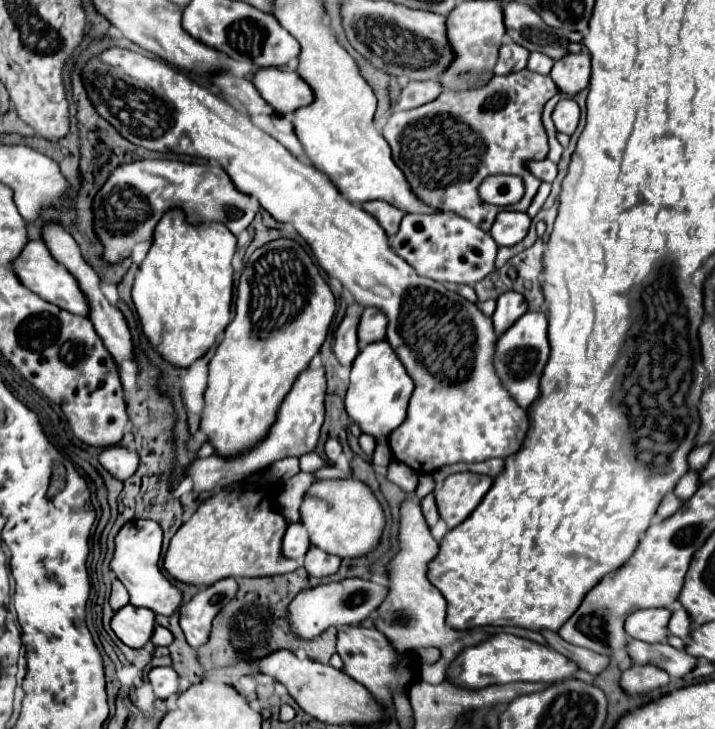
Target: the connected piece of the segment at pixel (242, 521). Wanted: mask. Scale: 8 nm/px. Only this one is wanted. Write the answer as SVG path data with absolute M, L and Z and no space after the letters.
M240 483L220 489L176 531L164 555L164 569L178 581L206 589L226 577L266 577L292 573L300 563L282 557L284 517L274 509L272 491L244 491Z

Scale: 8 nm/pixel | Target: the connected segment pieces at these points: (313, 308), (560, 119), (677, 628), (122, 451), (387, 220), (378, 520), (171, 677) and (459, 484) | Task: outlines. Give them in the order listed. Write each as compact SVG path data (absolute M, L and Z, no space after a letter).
M276 239L254 251L240 277L236 315L226 327L224 339L208 363L208 385L204 391L200 431L216 449L216 455L236 457L266 439L284 397L290 393L294 381L308 367L312 357L320 351L334 311L334 295L302 245L292 239Z
M566 97L566 99L560 99L558 105L554 107L554 113L552 113L552 119L554 119L554 125L560 133L566 133L566 135L572 135L576 125L578 125L578 119L580 119L580 107L574 99Z
M678 607L674 613L672 613L672 619L670 619L670 625L668 625L670 633L680 637L680 639L686 639L690 635L690 617L686 613L686 609Z
M120 445L106 447L100 453L98 461L118 481L126 481L138 469L138 453L128 451L126 447L120 447Z
M366 201L362 205L362 209L366 213L370 213L380 223L380 227L384 229L384 233L388 237L392 237L398 231L398 225L400 225L400 221L404 217L404 213L400 209L396 209L394 205L386 203L386 201Z
M358 479L314 481L300 505L300 521L310 535L310 543L342 559L370 553L382 535L384 513L370 487Z
M156 667L150 671L150 683L154 693L160 699L168 699L170 695L178 693L178 673L172 667Z
M456 473L446 477L442 489L434 493L438 513L454 529L460 525L482 501L486 491L492 487L492 477L478 473Z

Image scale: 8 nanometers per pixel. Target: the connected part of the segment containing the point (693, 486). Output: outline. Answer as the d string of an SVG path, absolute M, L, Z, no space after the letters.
M688 472L679 480L674 489L674 493L682 499L683 502L686 502L694 495L699 486L699 472Z

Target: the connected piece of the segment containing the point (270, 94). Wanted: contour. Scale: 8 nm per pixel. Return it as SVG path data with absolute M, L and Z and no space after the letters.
M289 63L282 69L279 67L266 67L266 69L260 69L252 77L252 83L258 89L258 93L262 95L262 99L266 99L266 103L278 115L294 113L298 107L308 105L314 99L312 89L298 75L297 65L297 63Z

